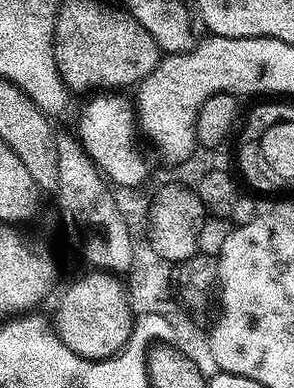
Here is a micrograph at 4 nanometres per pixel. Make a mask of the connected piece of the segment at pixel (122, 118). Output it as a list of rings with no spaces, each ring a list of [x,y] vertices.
[[[96,95],[80,115],[76,135],[87,155],[99,170],[113,183],[130,187],[138,184],[144,177],[146,169],[139,155],[134,152],[132,141],[136,134],[134,113],[118,97]]]

